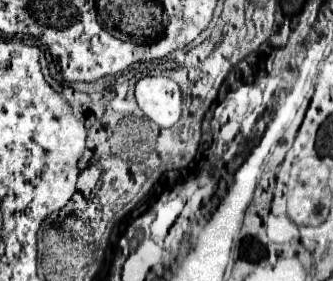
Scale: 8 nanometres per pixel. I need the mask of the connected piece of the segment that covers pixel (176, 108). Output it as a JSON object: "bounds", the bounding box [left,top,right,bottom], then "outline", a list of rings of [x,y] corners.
{"bounds":[136,77,180,127],"outline":[[[142,77],[136,83],[136,103],[160,127],[172,127],[180,119],[180,87],[168,77]]]}

